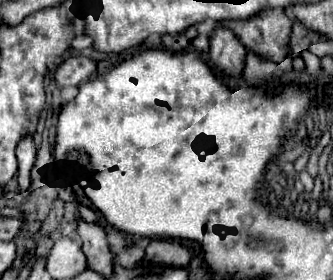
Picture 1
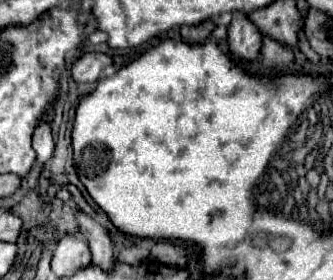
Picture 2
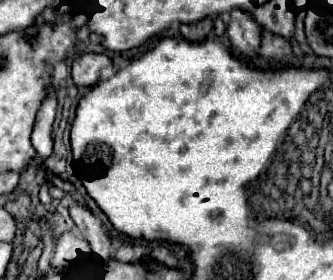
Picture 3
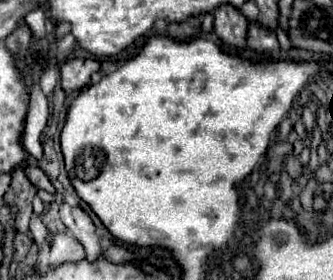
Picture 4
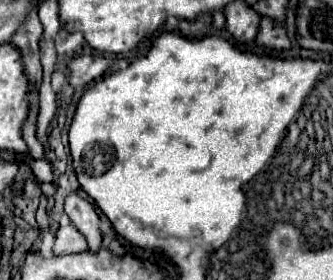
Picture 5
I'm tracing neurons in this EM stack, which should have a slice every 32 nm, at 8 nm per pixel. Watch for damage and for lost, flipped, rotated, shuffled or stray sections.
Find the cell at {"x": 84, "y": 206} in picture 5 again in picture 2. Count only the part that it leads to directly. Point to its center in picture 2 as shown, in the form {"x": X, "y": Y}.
{"x": 102, "y": 248}

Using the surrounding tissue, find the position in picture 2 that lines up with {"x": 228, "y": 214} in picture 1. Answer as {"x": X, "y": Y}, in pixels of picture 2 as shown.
{"x": 233, "y": 213}

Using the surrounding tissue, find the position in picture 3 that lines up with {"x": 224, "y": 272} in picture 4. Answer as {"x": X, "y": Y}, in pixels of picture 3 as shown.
{"x": 228, "y": 272}

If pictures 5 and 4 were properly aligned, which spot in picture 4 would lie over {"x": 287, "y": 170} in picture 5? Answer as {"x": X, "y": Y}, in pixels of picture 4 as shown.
{"x": 280, "y": 168}

